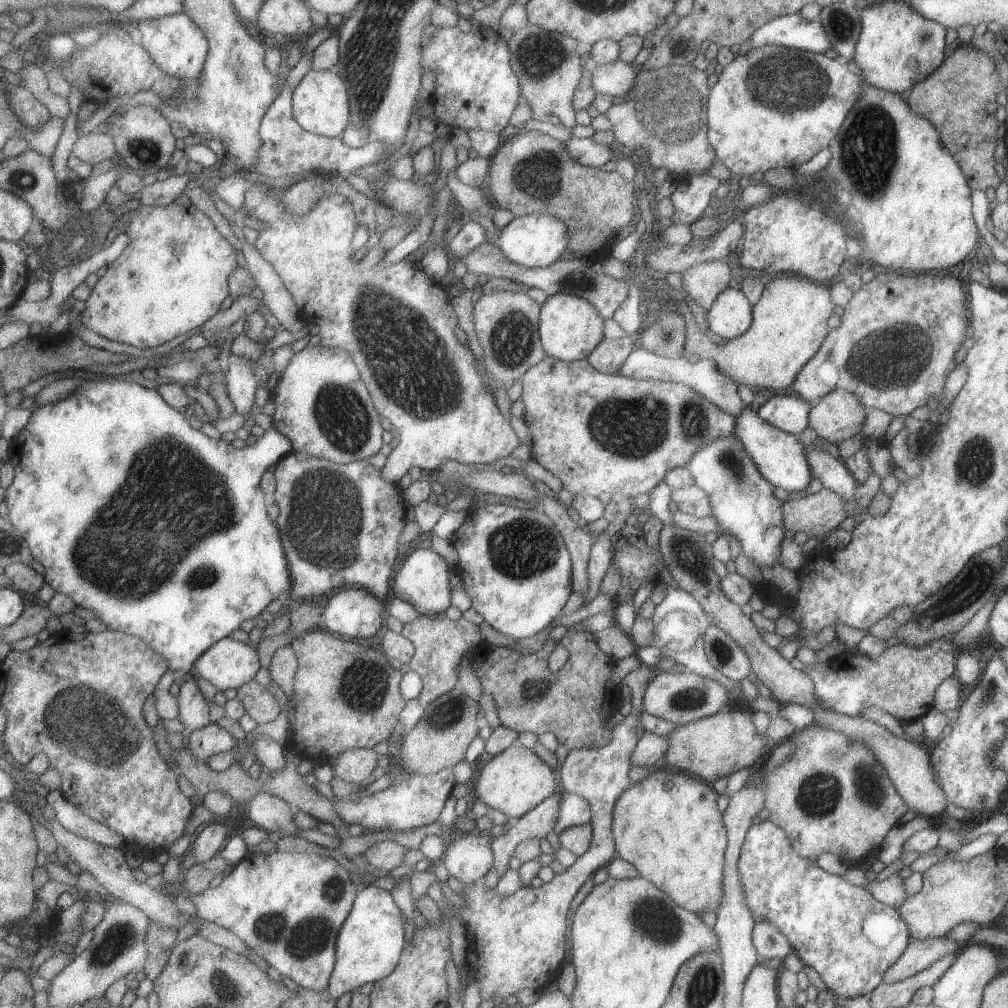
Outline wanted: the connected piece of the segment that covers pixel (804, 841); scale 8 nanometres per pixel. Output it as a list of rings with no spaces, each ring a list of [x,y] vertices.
[[[816,724],[797,731],[791,740],[794,751],[790,757],[764,778],[764,809],[770,812],[769,820],[783,830],[797,855],[814,863],[816,856],[823,851],[835,854],[846,866],[861,862],[863,855],[875,854],[887,831],[899,824],[899,818],[907,812],[908,806],[871,749],[859,739],[848,739],[842,732]]]

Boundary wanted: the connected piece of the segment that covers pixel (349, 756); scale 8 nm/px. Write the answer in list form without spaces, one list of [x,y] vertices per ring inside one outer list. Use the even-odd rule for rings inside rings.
[[[354,748],[344,750],[334,758],[334,778],[343,779],[353,785],[363,785],[371,779],[377,768],[379,753],[373,749]]]

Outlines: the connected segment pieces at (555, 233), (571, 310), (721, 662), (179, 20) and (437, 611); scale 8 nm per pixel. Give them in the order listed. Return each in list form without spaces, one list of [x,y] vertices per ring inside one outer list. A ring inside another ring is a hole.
[[[529,213],[512,219],[498,234],[498,244],[503,254],[512,262],[524,267],[546,267],[568,255],[566,224],[557,217]]]
[[[555,293],[548,296],[541,304],[538,318],[538,333],[546,355],[562,361],[578,361],[587,355],[601,342],[603,321],[597,309],[580,296],[567,293]]]
[[[707,624],[702,637],[707,660],[715,670],[735,681],[749,675],[749,659],[730,636],[715,625]]]
[[[183,11],[162,17],[141,19],[134,23],[134,32],[140,43],[153,55],[159,66],[170,75],[185,81],[198,81],[203,76],[210,42],[203,29]]]
[[[417,548],[397,572],[392,595],[410,603],[421,615],[444,615],[451,608],[451,568],[447,560],[435,550]]]

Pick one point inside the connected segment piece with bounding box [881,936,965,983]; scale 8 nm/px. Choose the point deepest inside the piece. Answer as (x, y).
(917, 955)

